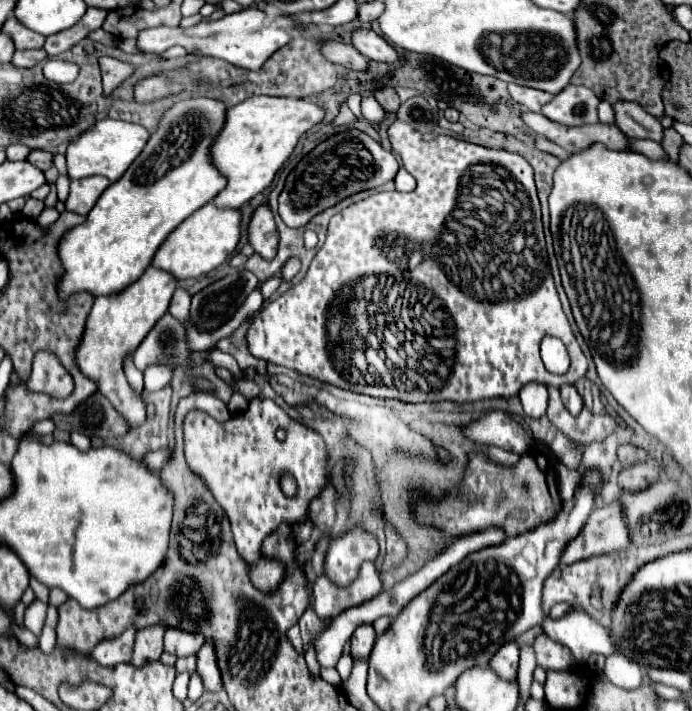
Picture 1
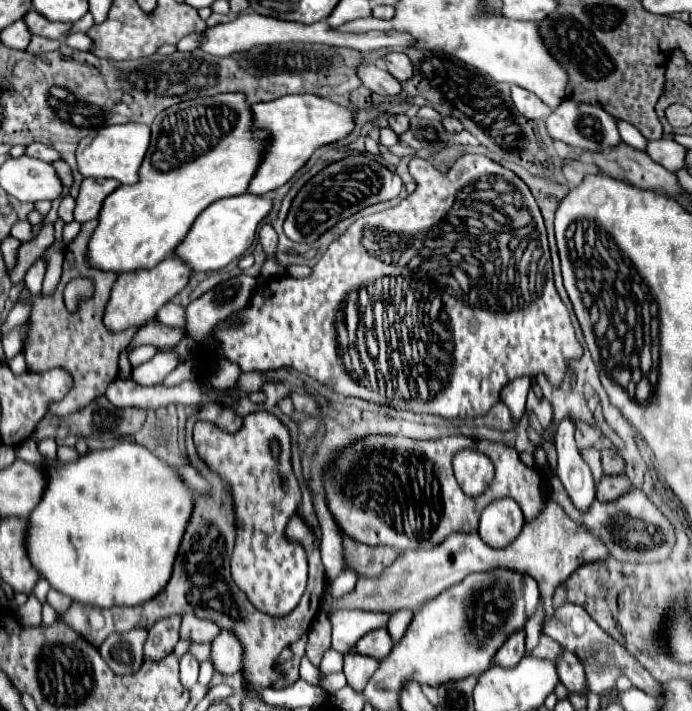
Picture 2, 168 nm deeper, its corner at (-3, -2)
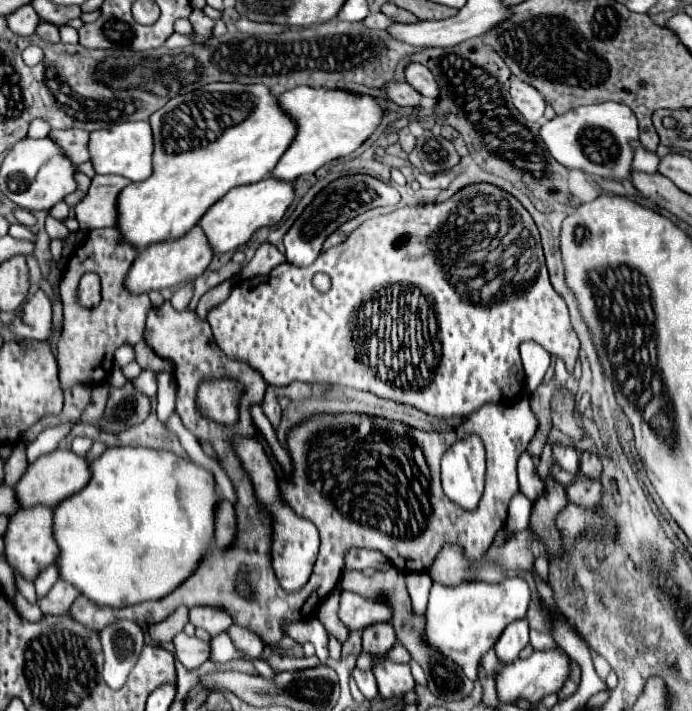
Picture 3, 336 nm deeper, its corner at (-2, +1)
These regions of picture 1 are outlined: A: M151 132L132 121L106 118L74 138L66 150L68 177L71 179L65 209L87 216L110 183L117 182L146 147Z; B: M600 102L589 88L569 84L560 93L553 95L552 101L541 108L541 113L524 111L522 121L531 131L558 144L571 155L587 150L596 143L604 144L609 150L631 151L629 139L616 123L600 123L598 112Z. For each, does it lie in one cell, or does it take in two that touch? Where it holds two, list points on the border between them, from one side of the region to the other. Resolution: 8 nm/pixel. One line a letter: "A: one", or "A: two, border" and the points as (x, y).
A: two, border (71, 180), (99, 174), (105, 176), (111, 182)
B: two, border (540, 113), (564, 125), (577, 126), (586, 123), (599, 123)

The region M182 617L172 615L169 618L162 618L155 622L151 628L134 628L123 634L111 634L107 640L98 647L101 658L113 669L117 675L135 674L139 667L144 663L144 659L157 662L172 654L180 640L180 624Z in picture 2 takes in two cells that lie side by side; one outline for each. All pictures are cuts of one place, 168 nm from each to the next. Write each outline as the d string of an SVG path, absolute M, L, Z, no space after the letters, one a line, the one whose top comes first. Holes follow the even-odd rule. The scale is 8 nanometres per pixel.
M172 615L169 618L162 618L148 628L148 637L144 644L144 659L157 662L172 654L180 640L180 624L182 617Z
M134 628L123 634L111 634L98 647L101 658L117 675L135 674L144 663L144 644L148 629Z

